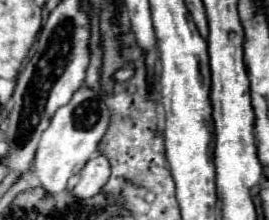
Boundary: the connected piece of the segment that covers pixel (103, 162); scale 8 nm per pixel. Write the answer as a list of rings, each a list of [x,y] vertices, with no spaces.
[[[95,155],[87,161],[87,165],[81,171],[79,183],[71,189],[71,195],[75,199],[87,199],[101,191],[101,187],[107,183],[111,175],[111,167],[103,155]]]

